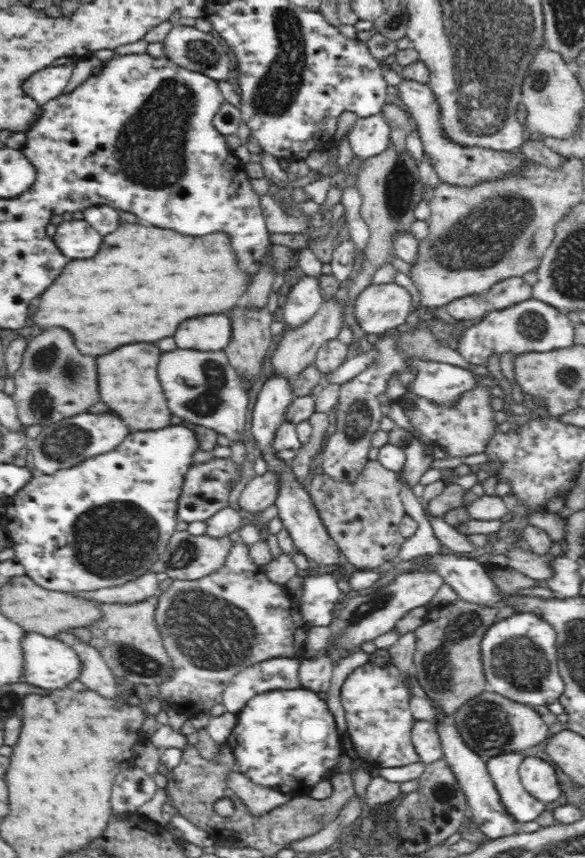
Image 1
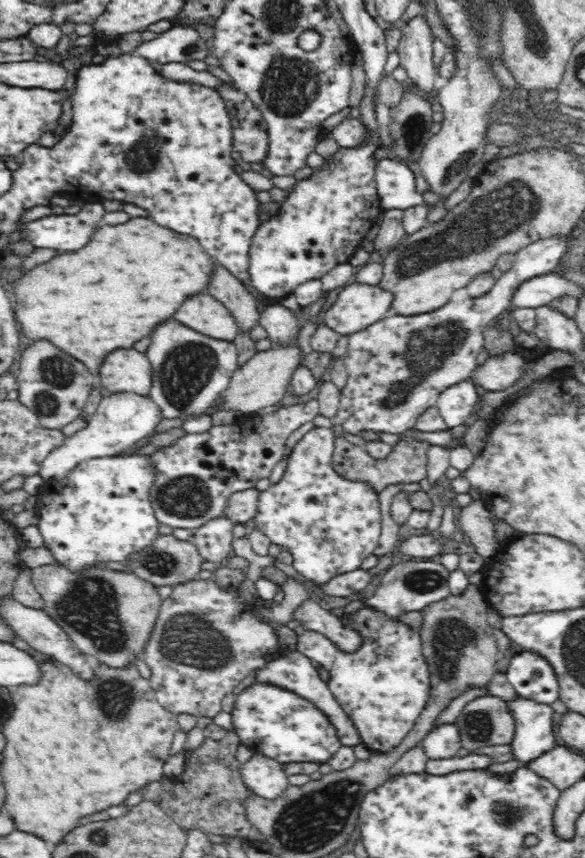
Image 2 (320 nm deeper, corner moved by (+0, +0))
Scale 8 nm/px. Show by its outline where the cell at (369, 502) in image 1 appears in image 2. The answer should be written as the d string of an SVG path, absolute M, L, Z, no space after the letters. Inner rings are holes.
M409 432L400 435L398 444L393 446L393 452L383 459L372 458L364 447L350 443L342 436L335 436L335 449L332 457L334 471L344 479L354 482L364 482L379 494L390 484L406 484L420 482L426 478L426 464L428 458L426 452L431 444L420 439L409 437Z

